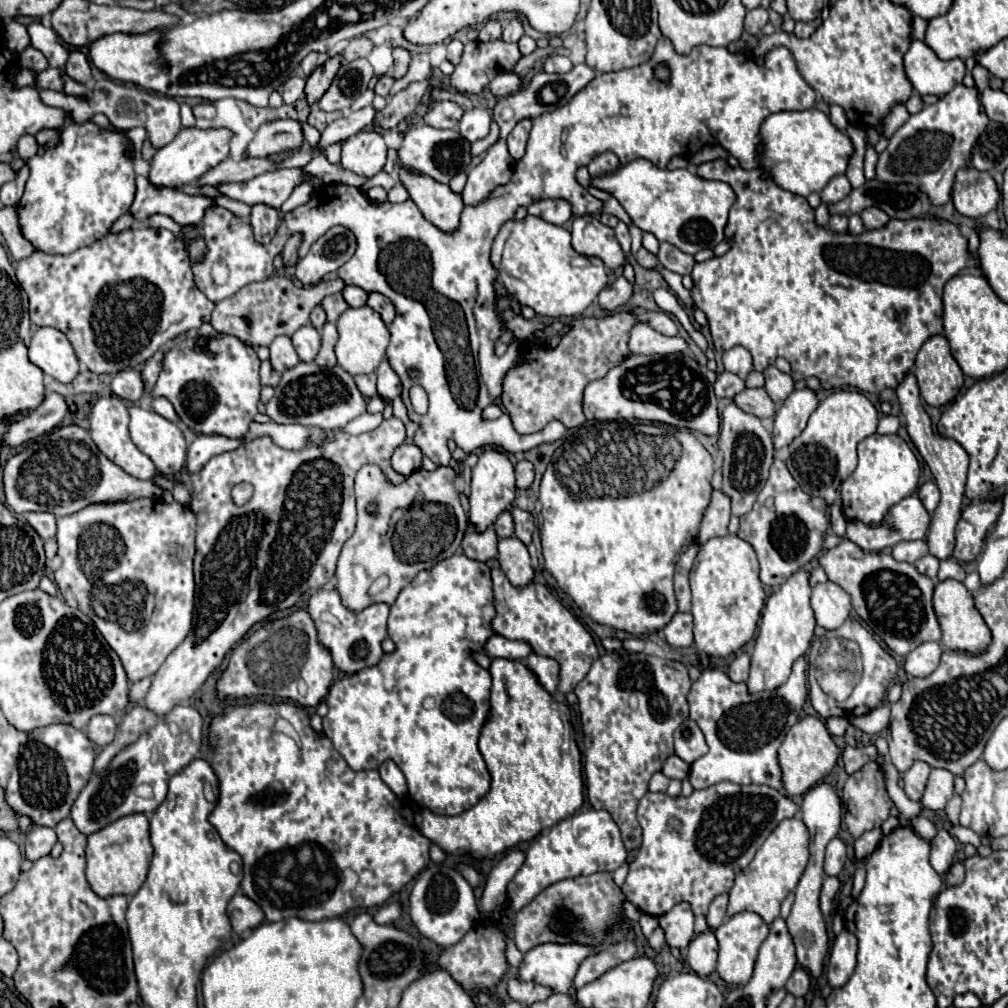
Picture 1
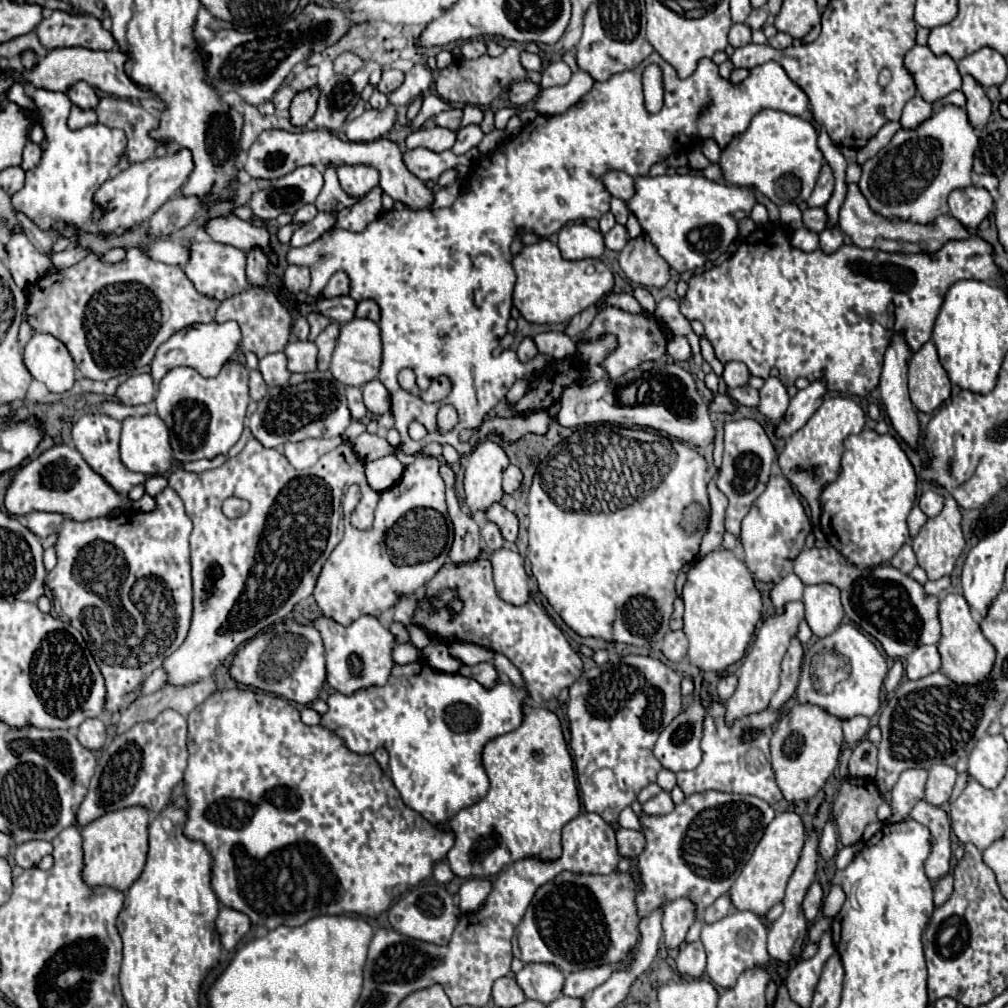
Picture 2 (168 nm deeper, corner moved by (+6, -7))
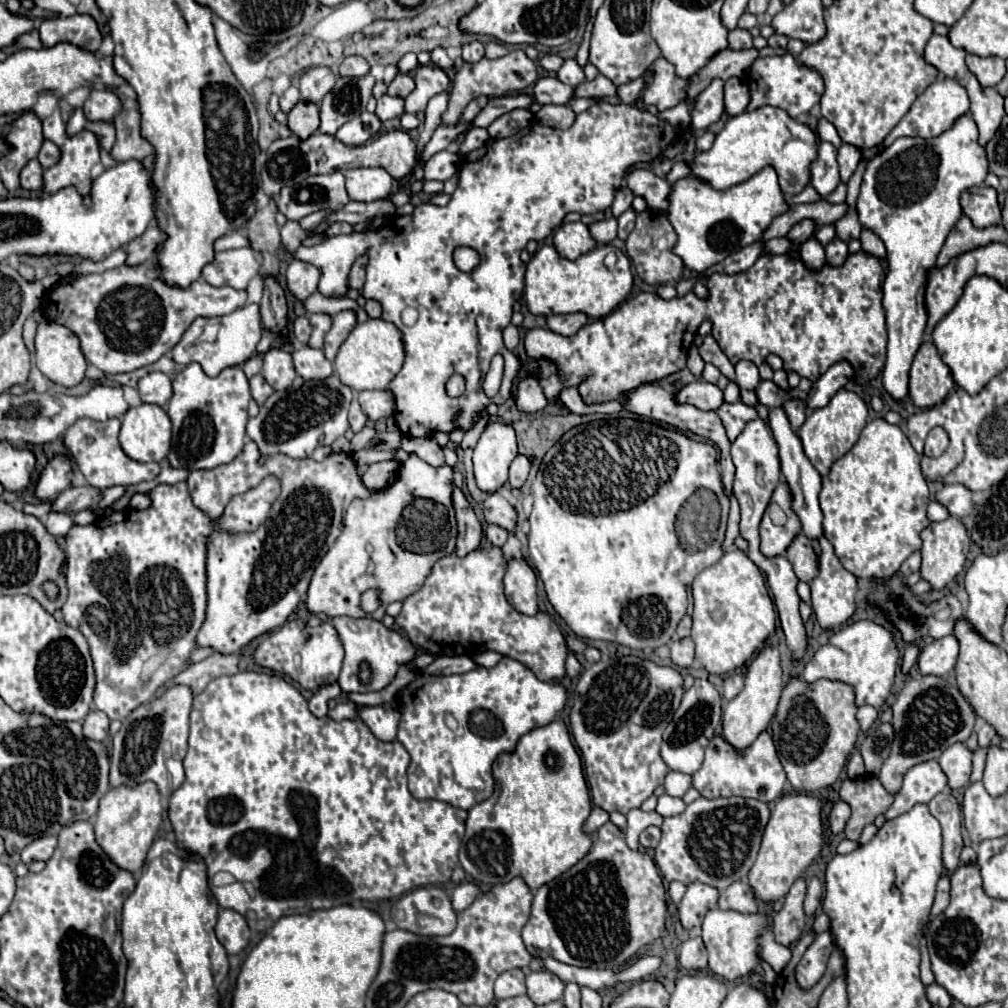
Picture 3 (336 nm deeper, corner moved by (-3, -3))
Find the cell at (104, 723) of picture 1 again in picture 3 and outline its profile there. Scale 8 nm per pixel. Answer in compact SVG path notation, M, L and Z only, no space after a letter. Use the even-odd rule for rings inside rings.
M92 709L86 719L84 719L84 737L86 739L94 739L94 741L104 741L108 737L108 715L98 711L98 709Z

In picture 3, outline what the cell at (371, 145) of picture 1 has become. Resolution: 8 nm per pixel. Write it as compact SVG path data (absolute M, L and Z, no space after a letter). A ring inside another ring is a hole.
M380 167L350 169L346 171L346 189L352 201L376 201L384 199L392 191L392 177Z

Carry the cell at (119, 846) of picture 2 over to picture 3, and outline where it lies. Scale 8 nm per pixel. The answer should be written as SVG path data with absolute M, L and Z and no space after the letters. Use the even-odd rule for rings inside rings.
M152 781L140 783L136 787L120 785L120 787L110 787L108 793L100 799L94 831L96 831L96 841L98 845L118 863L118 867L126 871L140 871L146 859L148 849L154 843L154 837L160 831L162 823L162 801L158 787Z

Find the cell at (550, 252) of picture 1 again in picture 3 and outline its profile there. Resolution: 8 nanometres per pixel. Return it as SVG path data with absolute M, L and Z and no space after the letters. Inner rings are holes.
M544 245L536 251L526 267L524 277L524 299L534 315L566 315L566 313L586 313L592 319L600 319L610 315L630 293L634 277L628 257L622 253L618 255L620 269L608 269L604 265L604 257L608 253L620 253L612 245L596 245L588 253L580 255L576 261L564 259L556 253L552 245Z

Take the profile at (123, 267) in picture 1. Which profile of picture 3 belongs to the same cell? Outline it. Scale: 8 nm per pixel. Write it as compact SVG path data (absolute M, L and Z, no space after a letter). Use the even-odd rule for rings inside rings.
M122 265L100 275L62 279L62 283L46 295L42 311L48 319L74 331L86 359L100 371L112 375L158 361L180 341L196 317L222 317L244 305L246 291L212 287L204 279L194 281L182 291L180 287L166 287L162 279L146 277L144 265Z

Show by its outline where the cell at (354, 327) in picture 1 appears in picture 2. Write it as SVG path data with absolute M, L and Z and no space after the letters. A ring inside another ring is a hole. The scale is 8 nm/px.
M351 319L349 323L341 325L341 333L337 337L337 345L333 351L333 359L329 365L329 371L333 377L345 385L365 385L367 381L375 379L381 365L381 335L379 325L371 319Z

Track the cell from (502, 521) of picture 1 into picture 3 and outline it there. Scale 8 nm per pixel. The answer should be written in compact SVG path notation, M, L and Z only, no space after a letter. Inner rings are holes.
M488 525L488 529L486 529L486 539L488 539L492 545L502 547L502 545L506 543L506 537L508 537L508 531L506 531L506 529L502 529L502 527L498 527L498 525Z

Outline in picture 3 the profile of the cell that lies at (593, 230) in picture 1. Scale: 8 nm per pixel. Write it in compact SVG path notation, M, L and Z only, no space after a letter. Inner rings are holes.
M564 223L554 231L552 239L554 249L564 259L578 259L582 253L596 247L596 241L590 237L588 227L584 223Z

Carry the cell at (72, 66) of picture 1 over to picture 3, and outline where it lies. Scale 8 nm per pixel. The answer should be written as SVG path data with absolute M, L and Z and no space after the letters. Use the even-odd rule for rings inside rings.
M106 89L92 91L90 99L84 103L84 115L88 121L112 123L120 109L122 109L120 99L112 91L106 91Z

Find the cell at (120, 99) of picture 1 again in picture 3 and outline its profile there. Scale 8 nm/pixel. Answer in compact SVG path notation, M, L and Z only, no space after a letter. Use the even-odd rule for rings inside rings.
M130 109L130 111L120 111L114 119L114 127L116 127L116 143L110 151L110 155L116 161L142 161L144 157L154 153L154 147L150 147L150 143L146 143L146 139L142 139L140 135L140 115L138 109Z

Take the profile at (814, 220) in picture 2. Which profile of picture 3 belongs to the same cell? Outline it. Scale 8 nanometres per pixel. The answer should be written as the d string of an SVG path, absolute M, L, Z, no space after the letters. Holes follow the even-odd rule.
M804 219L802 223L794 225L794 227L788 231L786 237L788 237L794 245L798 245L798 243L806 241L808 237L812 237L812 233L814 233L814 223L810 223L810 219Z

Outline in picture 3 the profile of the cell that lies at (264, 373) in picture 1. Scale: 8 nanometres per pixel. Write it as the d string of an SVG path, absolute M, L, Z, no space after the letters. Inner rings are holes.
M254 375L250 381L250 393L252 393L252 399L258 403L258 405L262 405L272 393L274 393L274 389L266 383L266 379L262 377L262 375Z

